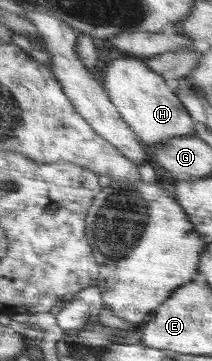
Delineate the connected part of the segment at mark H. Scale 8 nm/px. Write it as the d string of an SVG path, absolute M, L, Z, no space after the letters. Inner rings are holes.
M116 58L107 62L104 88L121 118L145 145L159 146L175 136L196 135L195 124L181 99L167 87L165 79L144 64L143 58Z

